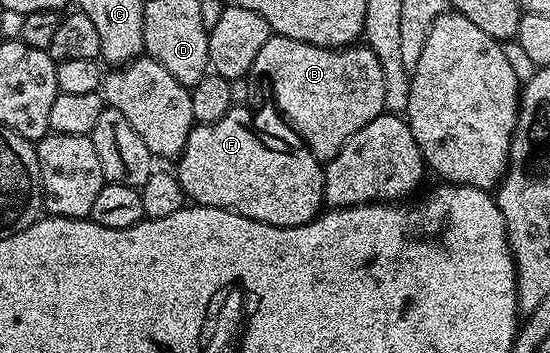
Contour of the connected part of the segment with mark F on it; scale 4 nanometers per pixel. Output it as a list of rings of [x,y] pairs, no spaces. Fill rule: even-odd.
[[[233,104],[232,109],[214,123],[193,124],[186,147],[175,162],[174,172],[184,188],[185,198],[195,204],[229,209],[246,219],[270,223],[274,227],[298,227],[313,221],[325,208],[324,165],[280,116],[275,104],[267,104],[256,110],[248,105]]]

